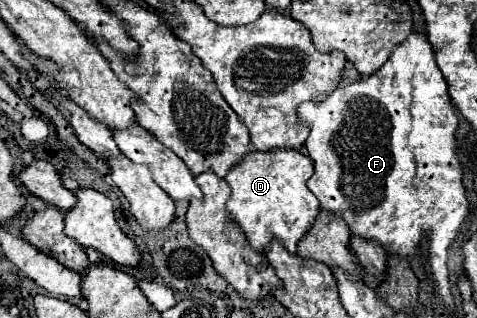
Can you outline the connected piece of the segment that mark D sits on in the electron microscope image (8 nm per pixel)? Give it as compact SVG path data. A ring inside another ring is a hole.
M275 149L267 153L253 151L229 171L225 177L231 187L227 211L257 253L265 253L273 239L277 239L289 253L297 253L297 243L311 229L321 211L317 197L313 197L307 187L311 175L313 163L309 157L291 149Z

